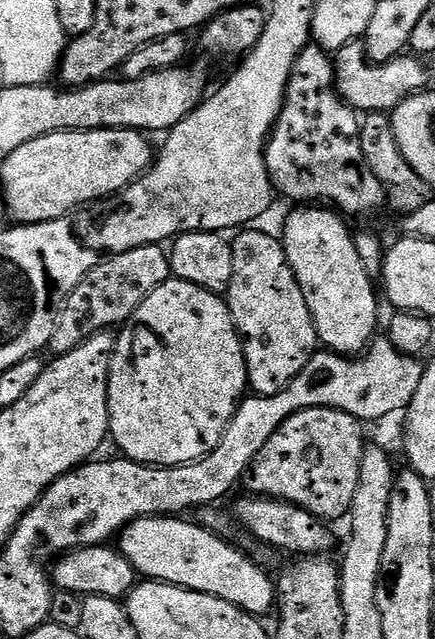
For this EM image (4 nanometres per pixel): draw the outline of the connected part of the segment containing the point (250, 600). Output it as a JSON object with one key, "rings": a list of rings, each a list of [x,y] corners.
{"rings":[[[159,516],[156,518],[138,518],[127,526],[120,535],[120,549],[127,560],[134,565],[135,571],[143,579],[155,582],[171,582],[174,586],[182,586],[185,590],[204,592],[208,596],[216,596],[220,600],[228,600],[228,604],[236,604],[244,612],[255,616],[263,616],[275,609],[276,586],[256,563],[245,558],[225,537],[214,534],[197,521],[185,522],[182,516]]]}

